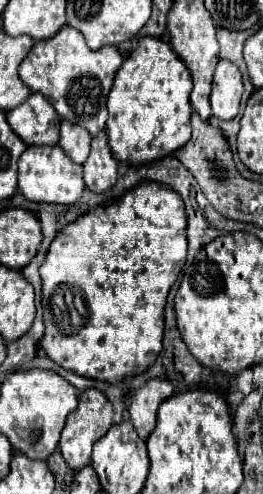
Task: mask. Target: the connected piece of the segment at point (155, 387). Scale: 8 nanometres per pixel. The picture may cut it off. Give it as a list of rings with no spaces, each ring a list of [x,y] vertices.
[[[151,379],[147,381],[131,399],[129,415],[133,427],[137,429],[141,439],[147,439],[157,423],[157,409],[159,405],[175,393],[175,387],[165,379]]]

